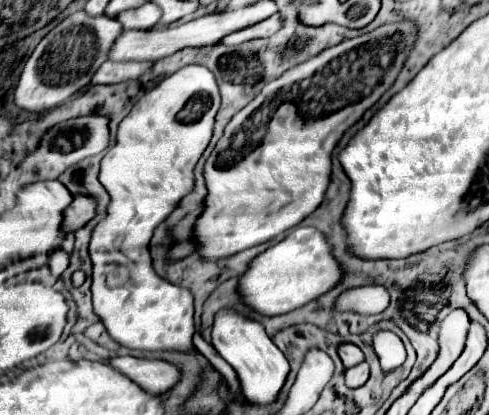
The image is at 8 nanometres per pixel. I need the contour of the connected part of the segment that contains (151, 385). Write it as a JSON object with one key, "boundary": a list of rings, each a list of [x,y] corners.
{"boundary":[[[114,356],[108,360],[108,364],[134,380],[142,390],[150,394],[162,394],[166,392],[176,380],[178,372],[172,364],[162,362],[162,360],[144,360],[144,358],[134,358],[134,356]]]}

